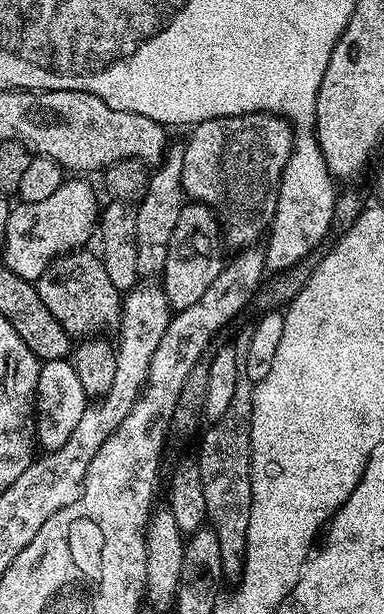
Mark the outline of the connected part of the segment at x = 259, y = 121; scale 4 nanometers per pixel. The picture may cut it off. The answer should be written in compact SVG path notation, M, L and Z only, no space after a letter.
M252 111L246 115L224 115L208 119L192 128L193 136L183 147L181 184L192 202L205 203L221 224L223 239L233 249L252 247L257 238L268 232L277 212L277 194L281 188L281 174L293 152L294 128L289 120L267 111Z

